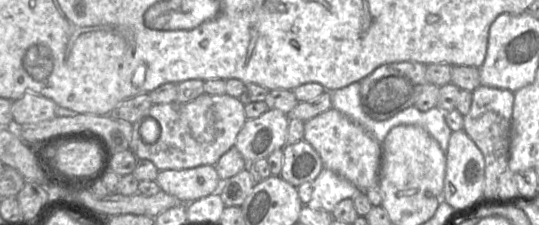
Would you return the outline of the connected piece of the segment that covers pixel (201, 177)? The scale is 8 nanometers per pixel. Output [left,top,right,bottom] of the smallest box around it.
[156,165,221,204]

